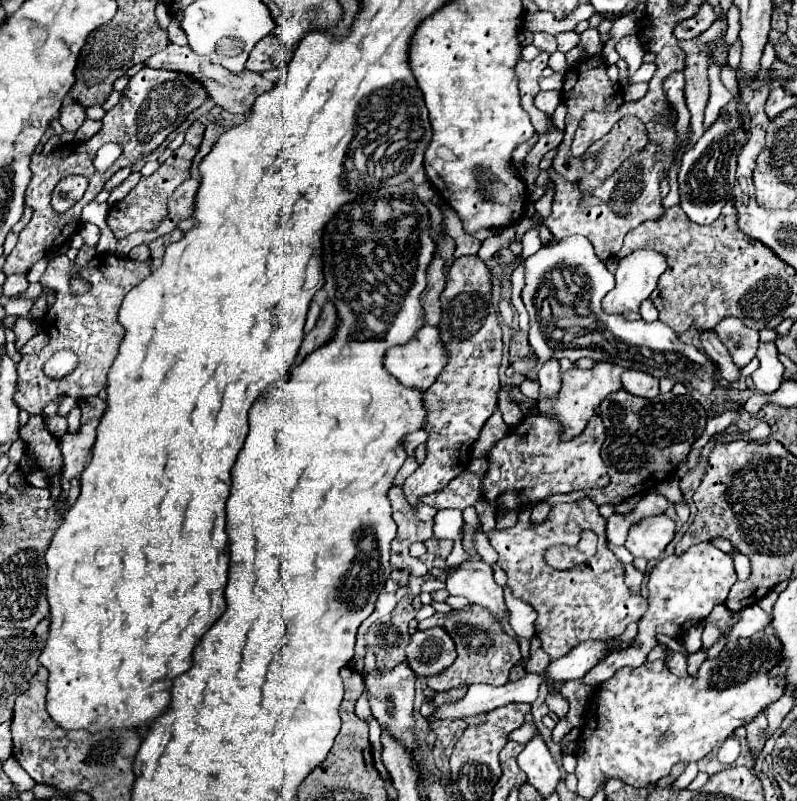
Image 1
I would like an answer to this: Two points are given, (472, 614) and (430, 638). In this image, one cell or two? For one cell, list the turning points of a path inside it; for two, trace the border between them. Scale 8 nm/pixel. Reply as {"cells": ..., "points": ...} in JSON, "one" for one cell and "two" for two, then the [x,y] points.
{"cells":"two","points":[[419,630],[444,627],[456,645],[457,659],[455,659],[455,662],[437,676],[433,675],[426,678]]}

